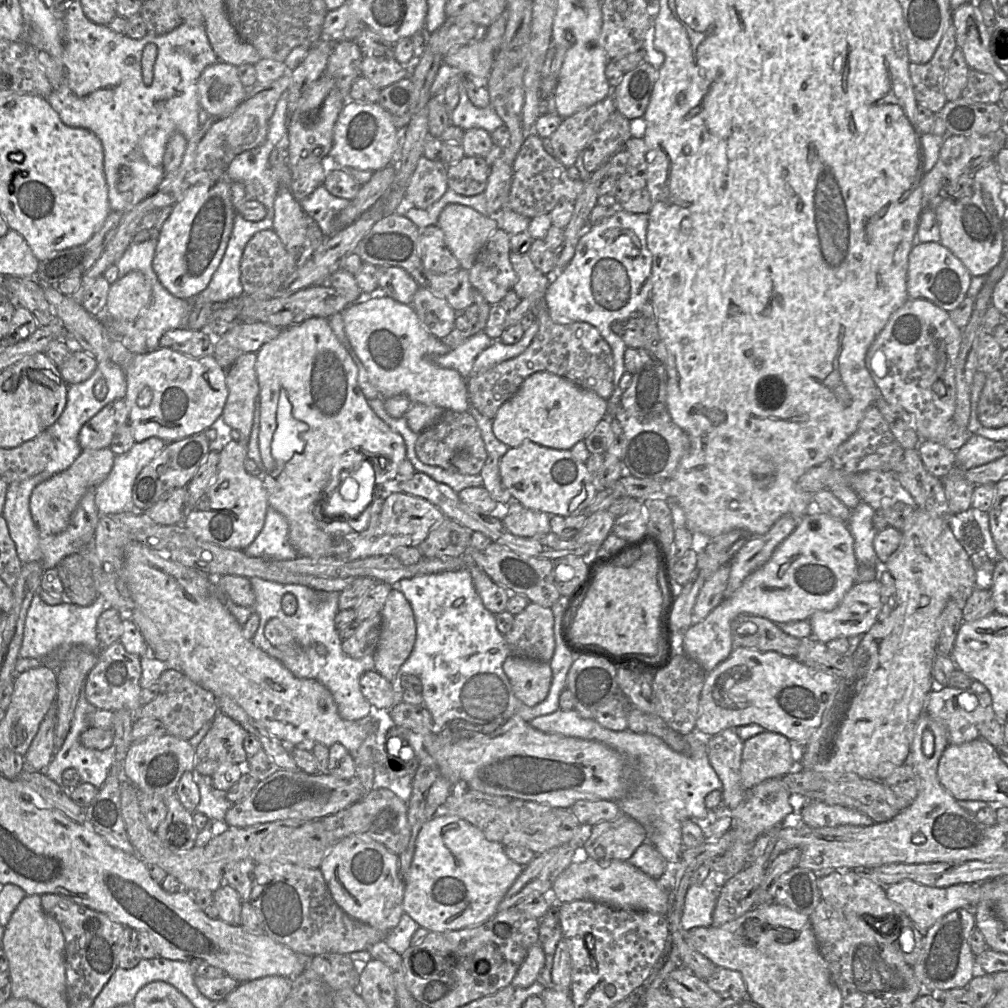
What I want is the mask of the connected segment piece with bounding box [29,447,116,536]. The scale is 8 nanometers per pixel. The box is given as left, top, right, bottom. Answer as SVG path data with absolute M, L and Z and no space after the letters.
M110 447L82 450L68 469L43 481L34 488L29 506L31 516L41 536L56 535L68 527L83 496L101 484L111 472L115 456Z

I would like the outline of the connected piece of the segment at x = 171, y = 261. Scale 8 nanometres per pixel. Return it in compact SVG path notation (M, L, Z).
M227 178L212 184L197 184L189 188L173 205L173 210L158 232L152 268L160 283L174 296L192 299L210 283L227 248L236 215L232 203L231 181Z

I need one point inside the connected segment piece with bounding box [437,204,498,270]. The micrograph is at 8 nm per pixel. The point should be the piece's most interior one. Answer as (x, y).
(466, 231)

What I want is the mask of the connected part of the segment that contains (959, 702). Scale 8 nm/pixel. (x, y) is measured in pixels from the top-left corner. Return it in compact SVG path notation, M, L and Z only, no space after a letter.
M943 687L940 691L932 690L927 698L926 712L935 719L940 719L948 729L948 744L960 745L978 737L979 724L985 719L996 718L990 706L984 706L977 696L968 689Z

